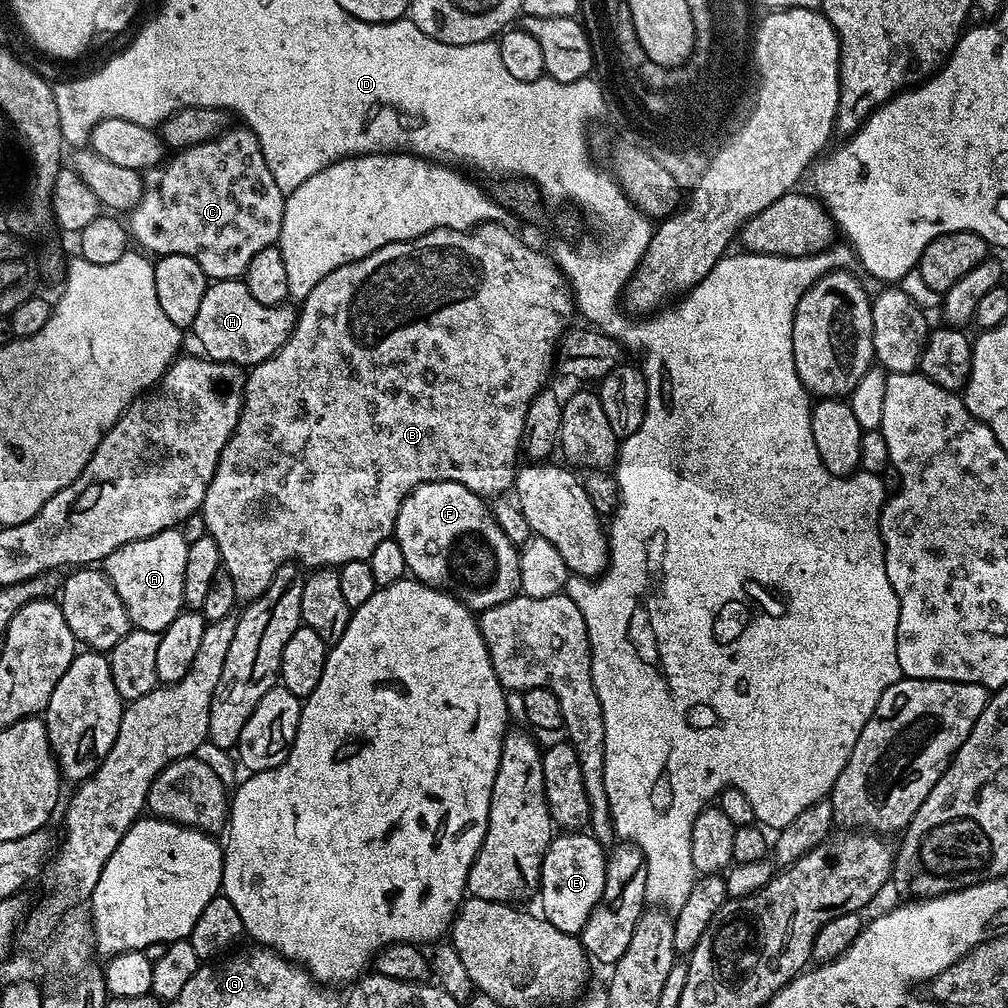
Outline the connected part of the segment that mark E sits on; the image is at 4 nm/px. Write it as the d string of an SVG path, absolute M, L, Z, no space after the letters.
M564 830L553 835L550 846L542 858L542 870L540 871L540 886L538 897L540 896L540 908L545 920L550 922L550 926L558 926L566 934L576 936L586 926L586 918L598 906L602 898L602 890L606 886L606 866L608 857L605 845L596 841L596 837L584 830Z

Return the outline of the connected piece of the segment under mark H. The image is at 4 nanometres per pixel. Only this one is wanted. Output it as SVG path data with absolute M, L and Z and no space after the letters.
M243 279L213 280L194 317L190 332L200 343L199 351L209 360L251 366L270 358L290 338L296 325L297 309L291 303L263 304L250 294Z

